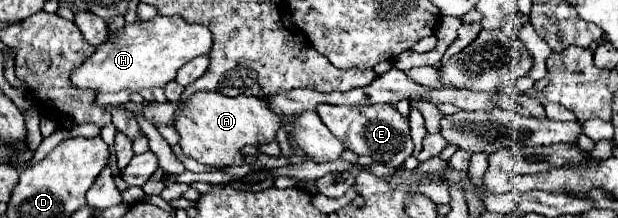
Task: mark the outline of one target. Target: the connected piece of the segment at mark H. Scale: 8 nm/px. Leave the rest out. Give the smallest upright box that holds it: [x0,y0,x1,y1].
[72,16,212,94]

